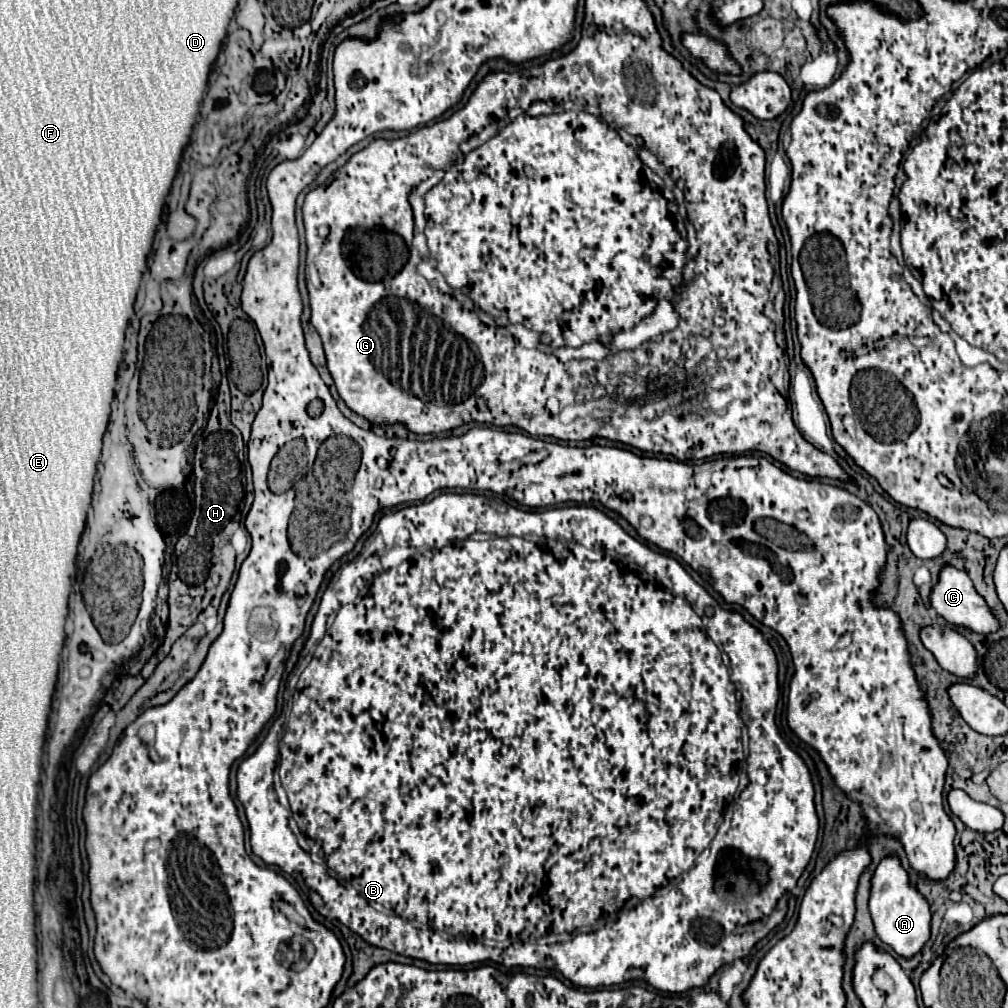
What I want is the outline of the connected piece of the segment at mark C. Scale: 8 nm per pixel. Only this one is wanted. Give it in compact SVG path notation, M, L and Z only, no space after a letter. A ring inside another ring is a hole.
M945 565L941 569L939 579L931 589L929 601L931 601L931 607L937 611L937 615L941 615L945 621L949 621L955 627L967 627L967 629L971 629L975 633L991 633L991 631L999 629L997 619L991 615L985 599L975 591L969 575L965 571L955 569L955 567Z

